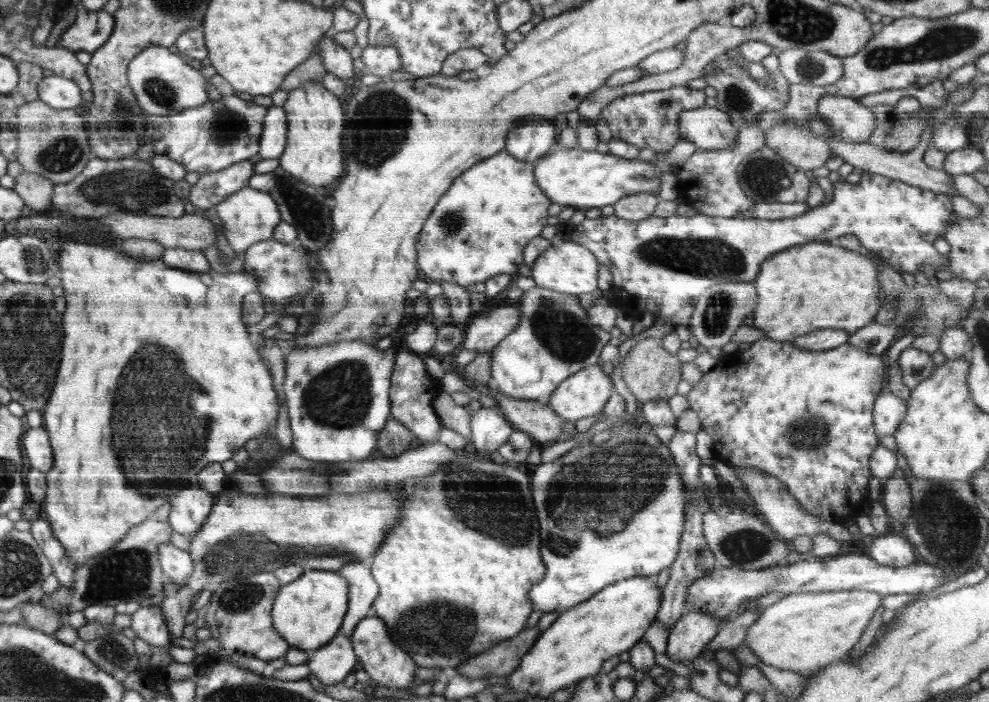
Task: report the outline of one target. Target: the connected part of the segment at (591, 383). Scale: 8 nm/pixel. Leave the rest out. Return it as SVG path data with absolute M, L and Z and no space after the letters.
M594 364L560 383L546 402L562 420L576 422L603 411L613 392L612 378Z

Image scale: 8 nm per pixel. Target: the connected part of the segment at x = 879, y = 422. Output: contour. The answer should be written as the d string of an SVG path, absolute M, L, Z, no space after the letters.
M884 390L878 398L876 398L873 407L873 421L878 442L883 436L893 436L907 414L907 400L899 398L888 390Z

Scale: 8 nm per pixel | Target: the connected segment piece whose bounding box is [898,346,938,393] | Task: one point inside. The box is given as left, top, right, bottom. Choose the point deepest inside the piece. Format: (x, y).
(916, 365)

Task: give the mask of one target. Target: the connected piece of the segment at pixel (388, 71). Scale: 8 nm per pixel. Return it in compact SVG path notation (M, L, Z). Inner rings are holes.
M367 45L362 49L360 60L364 63L363 72L390 78L390 76L401 70L400 54L396 46L372 46Z

